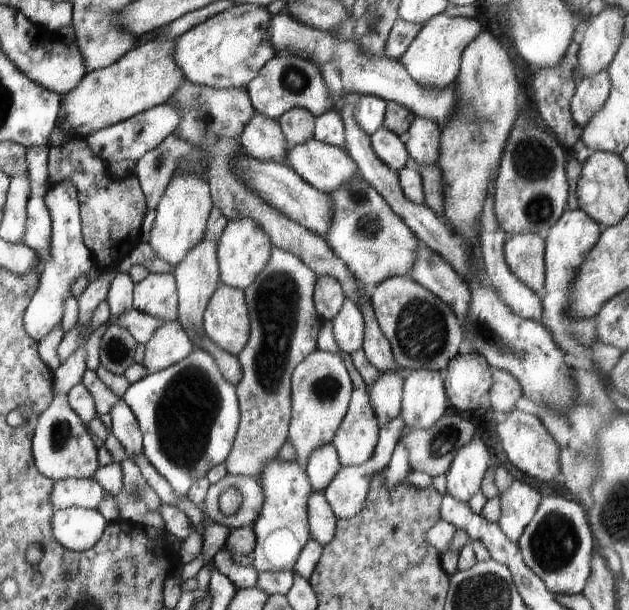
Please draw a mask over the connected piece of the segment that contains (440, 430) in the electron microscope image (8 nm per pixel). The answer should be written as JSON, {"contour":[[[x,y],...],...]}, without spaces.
{"contour":[[[446,412],[428,429],[411,428],[411,431],[400,438],[400,444],[408,452],[408,462],[412,470],[428,474],[432,479],[450,470],[459,451],[466,444],[473,442],[475,426],[464,420],[459,413]]]}

